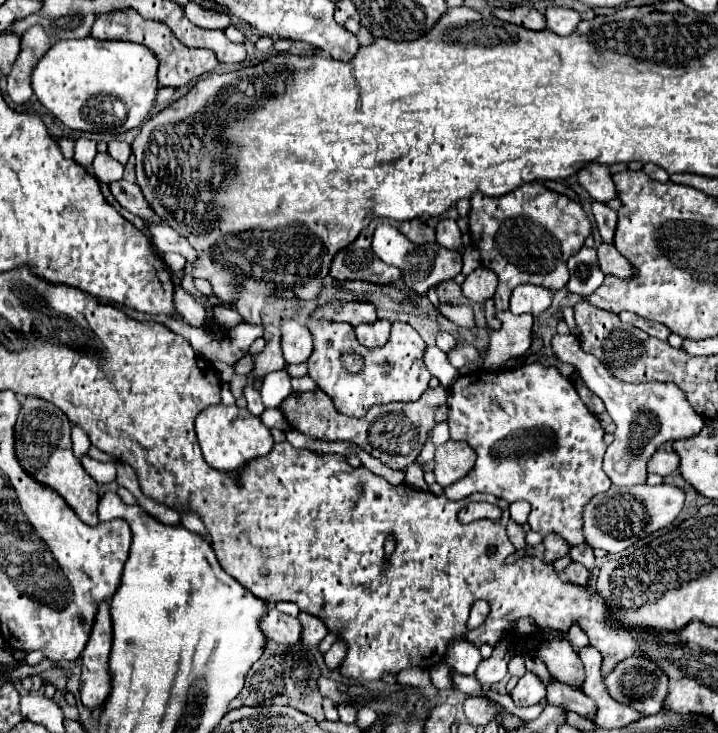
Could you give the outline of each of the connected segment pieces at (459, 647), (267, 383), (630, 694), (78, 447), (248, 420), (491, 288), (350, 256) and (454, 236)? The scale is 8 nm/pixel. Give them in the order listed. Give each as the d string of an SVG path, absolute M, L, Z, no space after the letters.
M454 640L454 644L448 648L446 662L460 674L474 674L476 666L482 662L482 654L480 648L466 644L466 640Z
M278 370L278 372L270 372L264 382L262 382L262 402L266 408L276 408L280 410L282 402L286 400L286 396L292 394L292 386L290 386L290 376L286 370Z
M632 656L616 664L616 668L604 676L604 684L613 698L624 700L642 716L660 712L668 692L668 676L660 672L652 660L642 656Z
M74 426L74 428L72 428L72 448L74 448L76 458L82 458L82 454L88 452L90 446L92 446L92 444L90 444L90 438L86 436L86 432L82 432L82 428Z
M216 404L216 406L208 406L206 410L202 410L200 416L196 418L196 434L198 434L198 440L200 440L204 460L214 470L224 472L224 474L232 474L232 476L238 476L240 470L250 460L266 456L274 446L272 434L260 422L260 418L252 416L248 412L248 408L238 408L236 404L234 406Z
M478 266L474 272L470 272L466 276L466 280L462 282L462 292L468 300L472 302L486 302L488 298L494 296L498 286L498 278L494 272L490 272L484 266Z
M370 224L362 234L338 256L334 256L330 266L330 276L336 280L368 280L376 284L390 284L396 280L394 266L384 264L378 256L372 252L372 234L374 224Z
M450 218L440 220L436 226L436 240L444 248L450 248L450 250L460 248L462 246L462 234L460 234L456 220L450 220Z

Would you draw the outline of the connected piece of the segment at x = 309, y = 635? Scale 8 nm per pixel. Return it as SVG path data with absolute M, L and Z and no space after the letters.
M300 612L298 614L304 630L302 630L302 644L306 648L312 648L316 644L320 644L320 640L328 634L326 632L326 624L322 624L322 620L318 620L318 616L308 614L308 612Z

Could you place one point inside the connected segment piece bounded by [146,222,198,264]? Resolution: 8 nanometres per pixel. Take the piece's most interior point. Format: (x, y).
(167, 240)

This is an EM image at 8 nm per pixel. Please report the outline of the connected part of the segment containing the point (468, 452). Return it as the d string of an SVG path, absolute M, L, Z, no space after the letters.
M448 440L446 444L436 446L434 462L436 462L436 468L434 468L436 482L440 486L450 486L472 470L476 462L476 454L466 442Z

